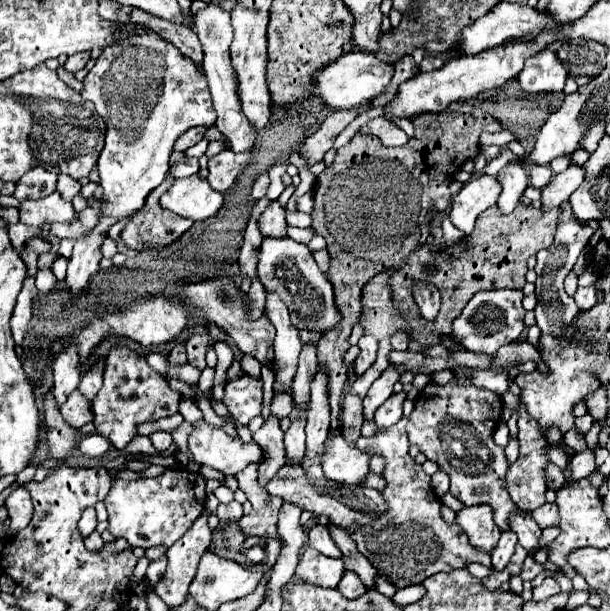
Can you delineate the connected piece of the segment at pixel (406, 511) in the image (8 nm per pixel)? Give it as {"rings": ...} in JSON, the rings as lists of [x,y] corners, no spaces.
{"rings":[[[407,417],[391,425],[391,429],[377,429],[371,437],[361,437],[355,447],[367,455],[381,455],[385,459],[383,477],[387,481],[381,495],[385,497],[387,511],[373,523],[345,529],[347,535],[355,541],[361,555],[365,555],[371,565],[381,573],[383,579],[401,587],[423,583],[427,577],[439,571],[463,569],[469,563],[491,565],[489,555],[471,549],[467,535],[459,525],[447,525],[441,517],[441,501],[437,499],[429,475],[423,473],[421,465],[409,455],[409,441],[405,433]]]}

